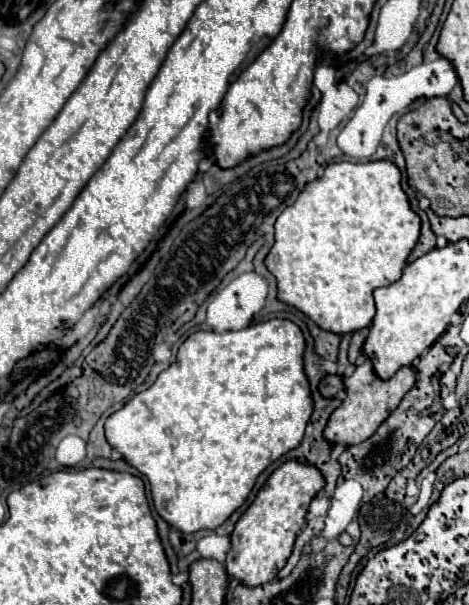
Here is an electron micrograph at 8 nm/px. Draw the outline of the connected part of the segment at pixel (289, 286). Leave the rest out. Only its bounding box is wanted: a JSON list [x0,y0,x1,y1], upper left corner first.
[266,159,420,335]

